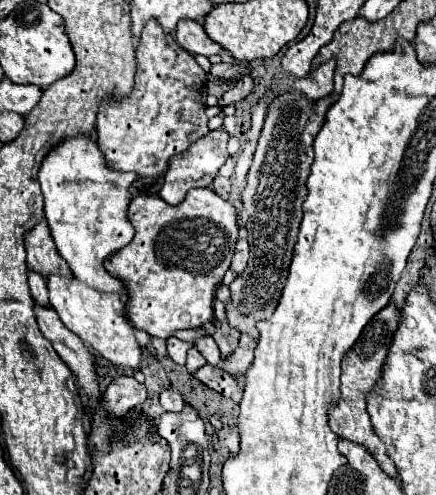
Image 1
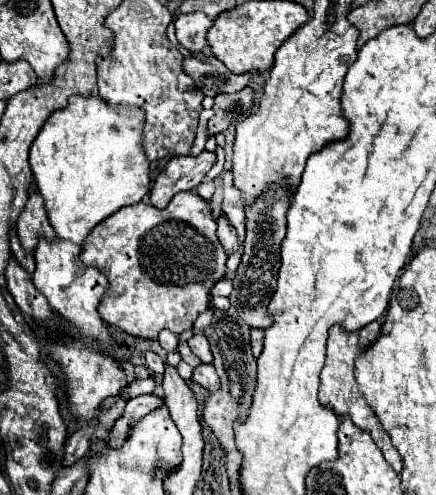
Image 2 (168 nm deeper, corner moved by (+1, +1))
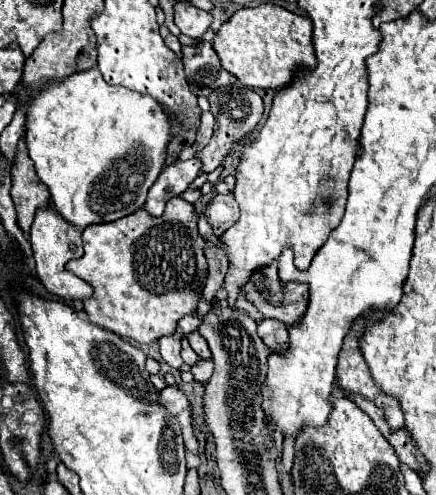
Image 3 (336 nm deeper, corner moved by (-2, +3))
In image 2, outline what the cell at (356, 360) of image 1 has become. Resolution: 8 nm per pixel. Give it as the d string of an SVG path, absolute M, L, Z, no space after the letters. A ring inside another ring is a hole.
M373 322L373 324L365 326L365 328L361 328L361 330L357 332L357 340L359 340L357 344L345 344L345 330L343 330L343 328L335 326L335 328L329 330L327 360L325 360L325 366L323 366L323 370L321 370L319 400L321 400L323 404L327 404L337 416L345 416L345 414L351 416L351 420L353 420L359 428L367 430L367 432L373 436L375 444L381 448L385 460L393 466L393 470L401 470L403 464L401 464L401 456L399 456L397 448L391 444L391 440L387 440L387 434L383 432L383 426L379 424L379 418L375 416L375 412L371 412L371 408L369 408L367 400L363 398L363 394L359 392L357 382L355 382L355 376L353 376L353 362L355 362L355 358L357 358L367 346L371 346L371 344L375 342L375 338L377 338L377 334L379 334L379 328L381 328L379 322Z

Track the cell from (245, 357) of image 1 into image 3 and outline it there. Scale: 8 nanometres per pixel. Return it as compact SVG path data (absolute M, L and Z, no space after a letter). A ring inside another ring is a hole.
M262 320L258 324L258 336L264 340L264 344L270 350L284 350L286 342L288 342L286 324L282 324L278 320Z

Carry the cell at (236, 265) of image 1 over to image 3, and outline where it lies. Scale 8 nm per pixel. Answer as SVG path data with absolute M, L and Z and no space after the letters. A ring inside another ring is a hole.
M232 192L228 196L220 196L220 194L214 196L210 200L210 204L206 206L204 216L210 222L210 226L214 230L214 236L222 238L226 228L232 226L238 220L238 204L234 202Z

